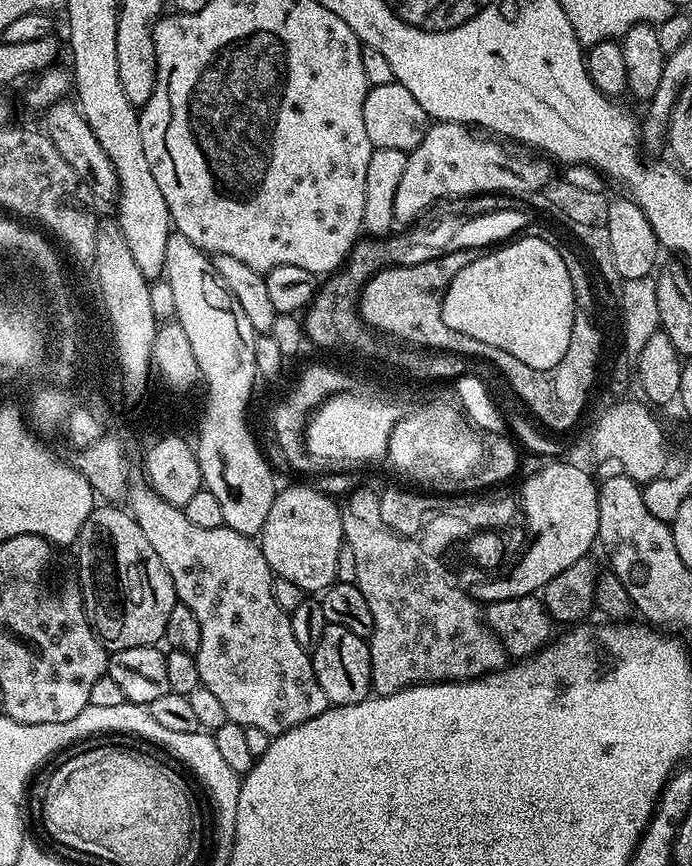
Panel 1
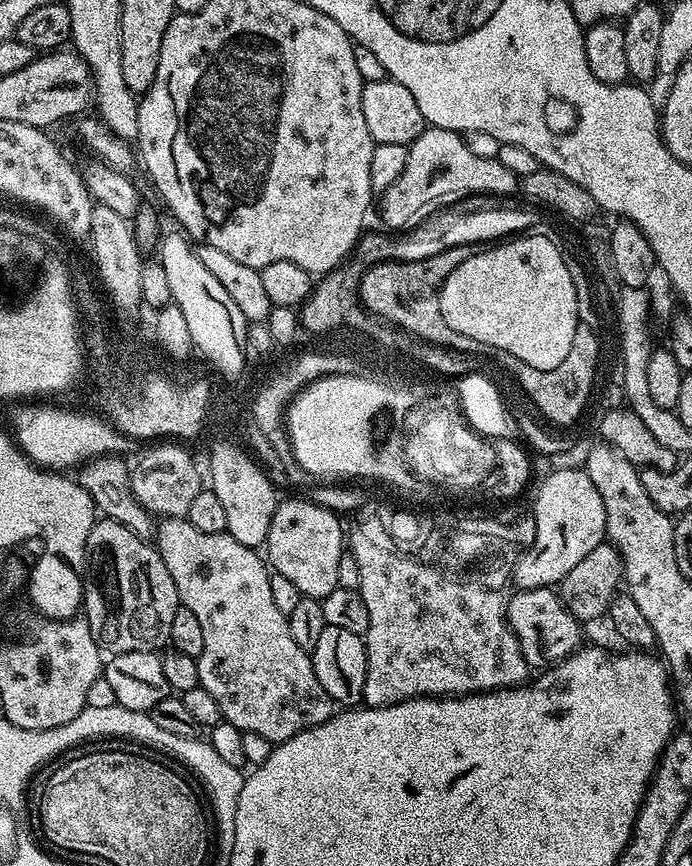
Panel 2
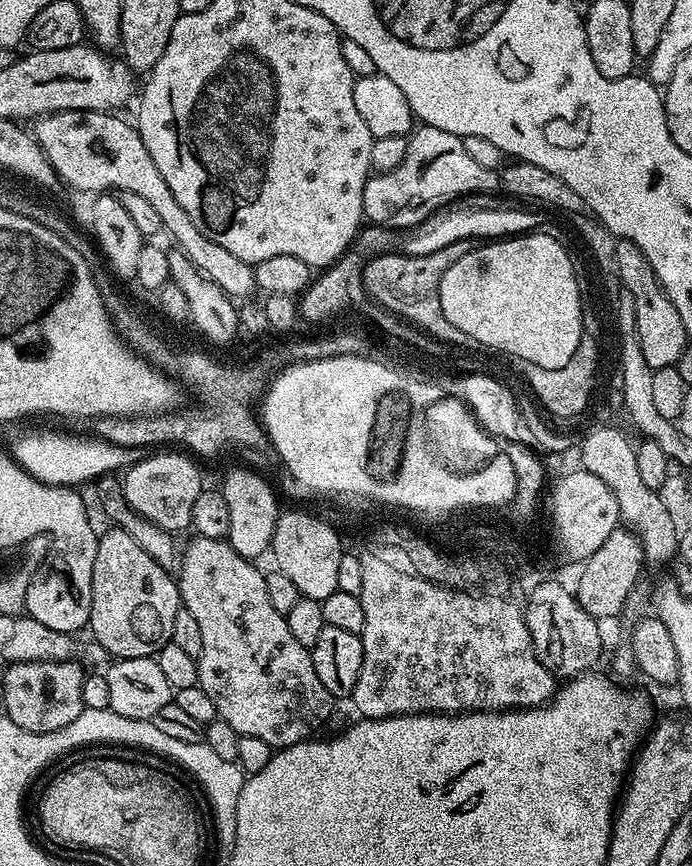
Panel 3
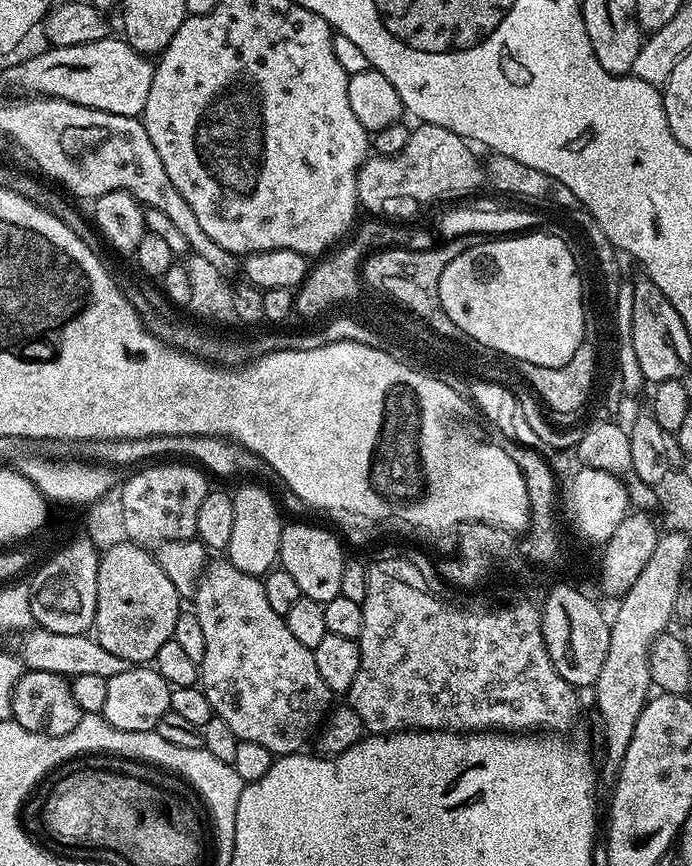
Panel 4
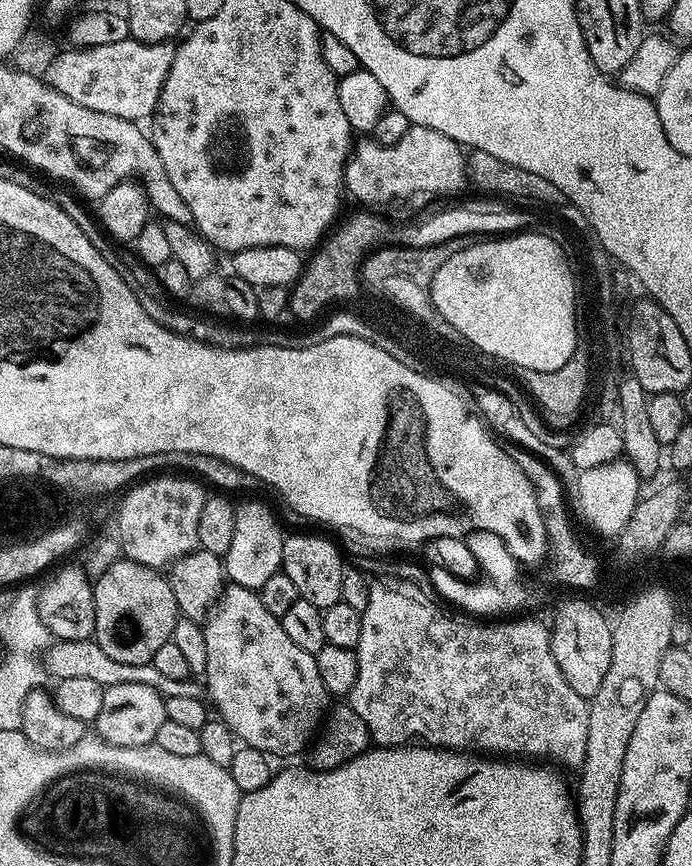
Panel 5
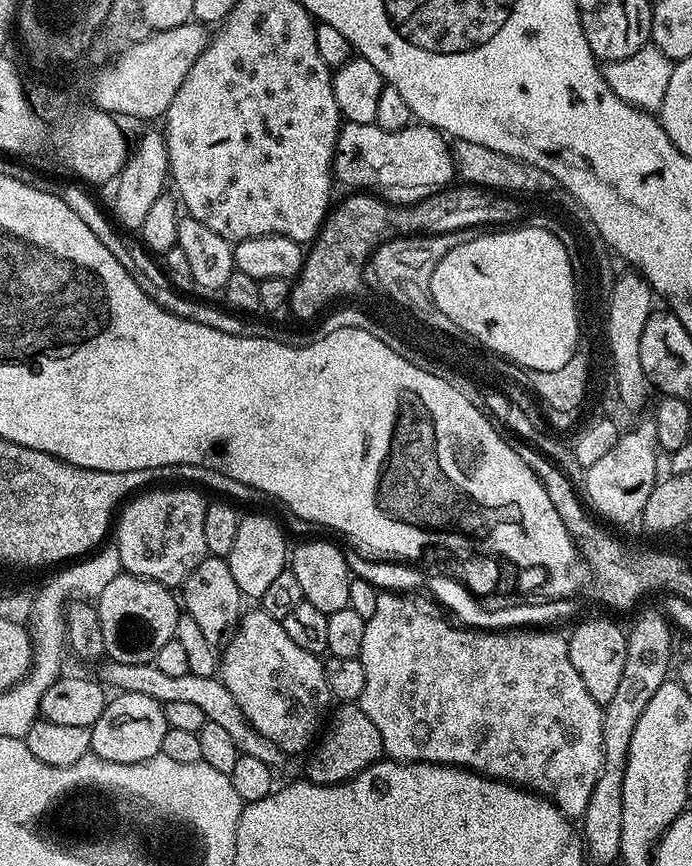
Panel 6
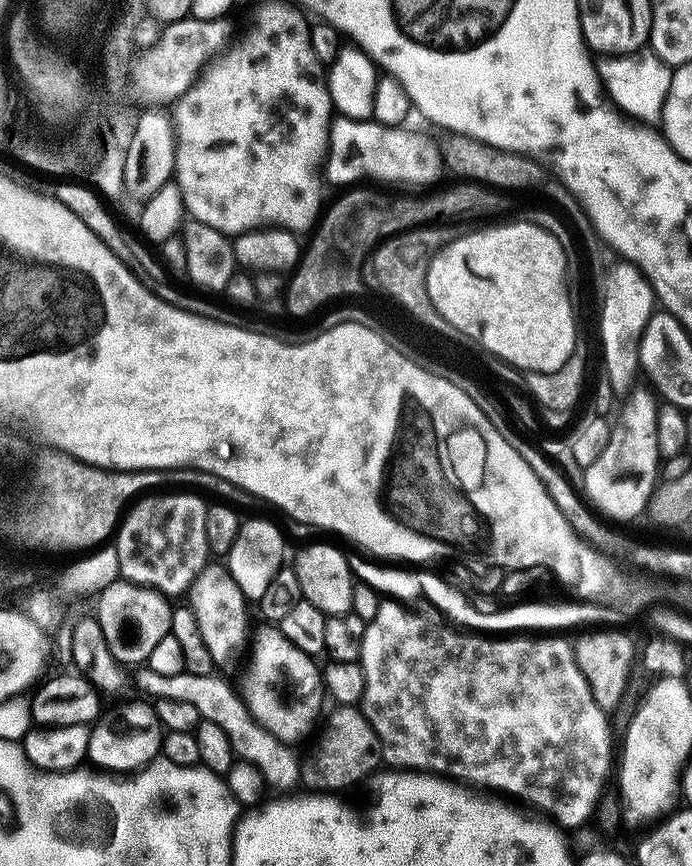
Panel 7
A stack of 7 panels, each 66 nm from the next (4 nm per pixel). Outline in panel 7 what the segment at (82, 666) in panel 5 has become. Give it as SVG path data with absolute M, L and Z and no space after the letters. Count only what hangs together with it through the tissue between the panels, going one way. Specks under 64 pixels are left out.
M147 666L141 667L136 676L136 684L145 692L148 698L175 698L182 702L193 703L197 707L201 719L214 722L227 734L233 755L250 762L263 774L267 787L288 788L299 783L301 763L296 758L291 745L286 745L280 739L274 738L268 728L257 722L245 706L243 697L224 680L213 675L190 675L182 671L178 675L154 674Z

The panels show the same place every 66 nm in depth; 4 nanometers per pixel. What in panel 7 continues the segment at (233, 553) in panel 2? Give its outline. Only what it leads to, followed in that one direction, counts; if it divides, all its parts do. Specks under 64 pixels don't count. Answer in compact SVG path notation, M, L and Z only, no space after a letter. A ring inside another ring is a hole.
M268 626L265 632L260 632L251 637L250 655L247 657L248 669L244 672L244 688L242 687L242 697L245 706L249 708L250 714L258 723L267 726L270 734L278 738L286 745L296 746L299 740L304 740L312 732L312 727L316 724L316 719L321 719L320 707L326 701L324 690L324 677L321 665L311 656L307 656L286 634L280 632L279 627ZM292 716L293 724L276 724L279 720L288 720Z

